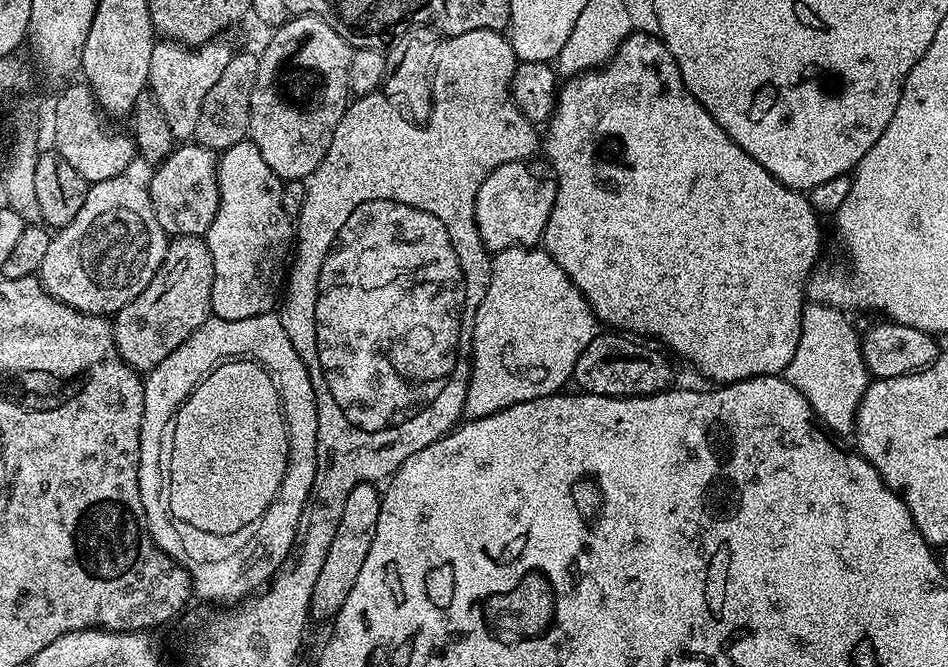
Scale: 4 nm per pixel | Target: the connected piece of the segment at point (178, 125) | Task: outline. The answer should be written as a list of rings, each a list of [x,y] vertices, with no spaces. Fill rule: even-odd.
[[[217,38],[198,48],[177,44],[175,40],[161,39],[153,43],[148,88],[159,109],[165,114],[166,123],[177,141],[188,142],[194,137],[194,126],[198,126],[202,102],[206,102],[206,94],[210,94],[214,82],[218,82],[222,70],[226,70],[226,62],[230,62],[234,54],[234,48],[226,41]]]

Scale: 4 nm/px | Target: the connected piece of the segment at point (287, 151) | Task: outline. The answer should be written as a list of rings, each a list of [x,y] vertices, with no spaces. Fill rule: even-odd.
[[[292,16],[271,36],[272,41],[259,53],[258,78],[250,94],[248,139],[258,146],[258,154],[262,154],[266,166],[281,181],[304,180],[324,161],[326,150],[330,150],[330,138],[334,138],[334,130],[338,130],[338,122],[342,122],[342,114],[350,103],[348,79],[354,50],[338,30],[326,26],[316,16]]]

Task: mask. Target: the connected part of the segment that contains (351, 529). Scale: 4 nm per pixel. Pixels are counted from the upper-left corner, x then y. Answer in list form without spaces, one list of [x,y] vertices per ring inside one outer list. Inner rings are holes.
[[[359,484],[346,497],[338,530],[330,542],[330,550],[326,550],[326,562],[318,573],[318,582],[314,582],[310,613],[313,621],[331,621],[342,610],[342,602],[346,602],[346,597],[362,570],[362,562],[366,562],[366,554],[370,554],[370,542],[374,542],[374,530],[380,513],[381,495],[381,489],[376,484]]]

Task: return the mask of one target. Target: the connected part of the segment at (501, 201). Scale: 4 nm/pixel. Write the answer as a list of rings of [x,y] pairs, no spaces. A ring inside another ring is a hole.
[[[505,162],[490,170],[486,182],[478,186],[474,218],[488,253],[495,254],[507,248],[535,248],[543,241],[556,197],[556,177],[543,163],[536,163]]]

